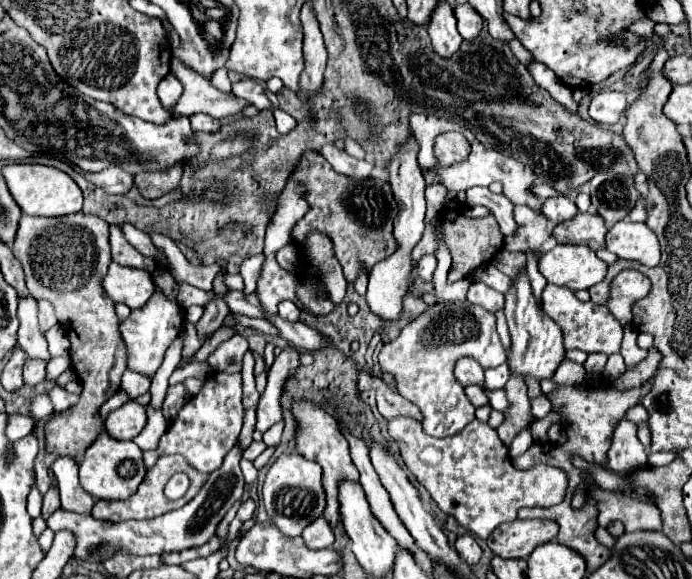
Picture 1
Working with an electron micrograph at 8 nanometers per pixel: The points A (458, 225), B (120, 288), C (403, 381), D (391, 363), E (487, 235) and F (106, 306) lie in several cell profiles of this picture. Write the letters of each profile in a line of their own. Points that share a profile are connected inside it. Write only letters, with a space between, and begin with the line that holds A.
A E
B
C D
F

